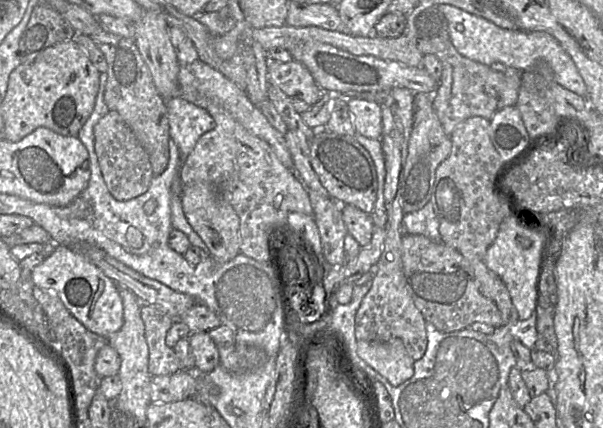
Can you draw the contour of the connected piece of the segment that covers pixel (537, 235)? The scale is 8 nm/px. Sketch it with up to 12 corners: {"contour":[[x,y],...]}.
{"contour":[[521,214],[500,224],[484,255],[518,320],[536,312],[551,229]]}

